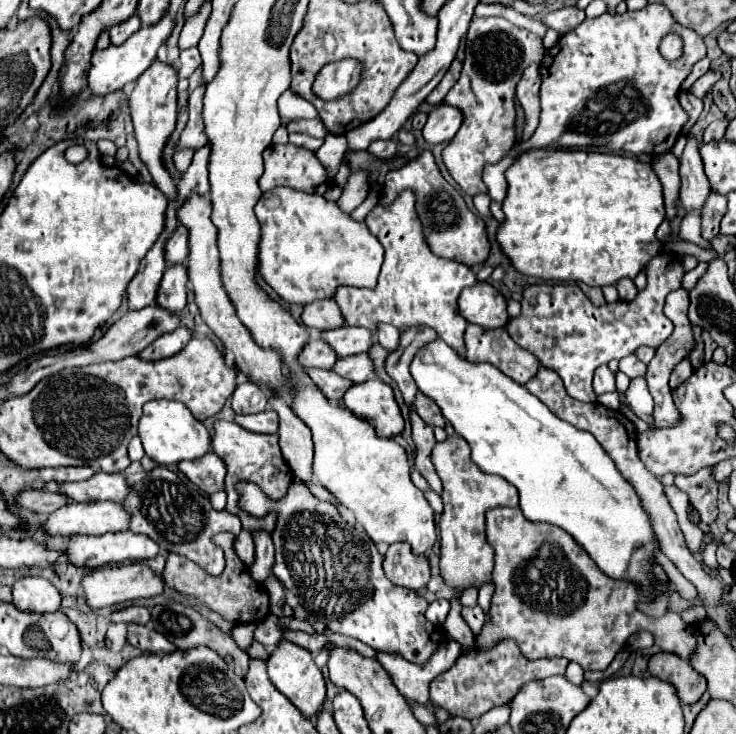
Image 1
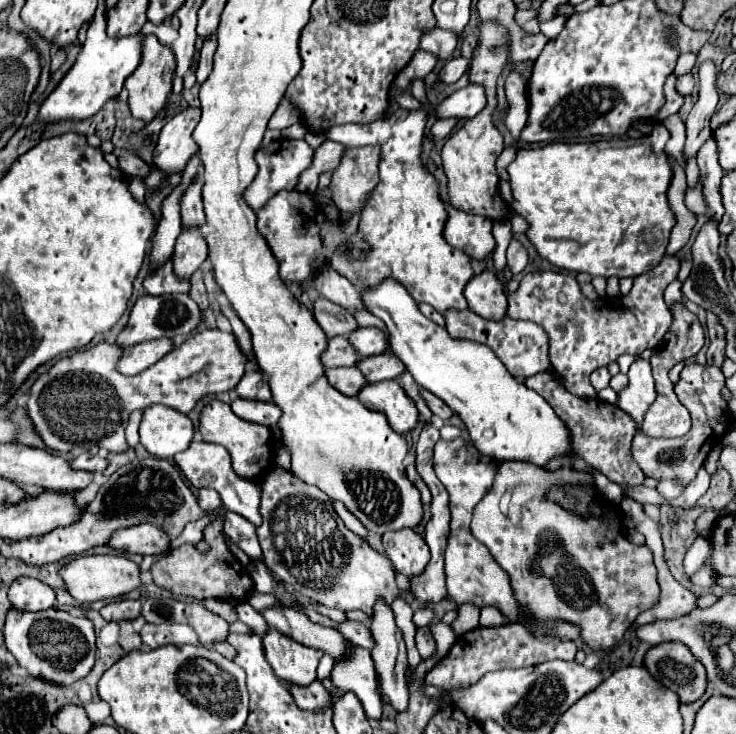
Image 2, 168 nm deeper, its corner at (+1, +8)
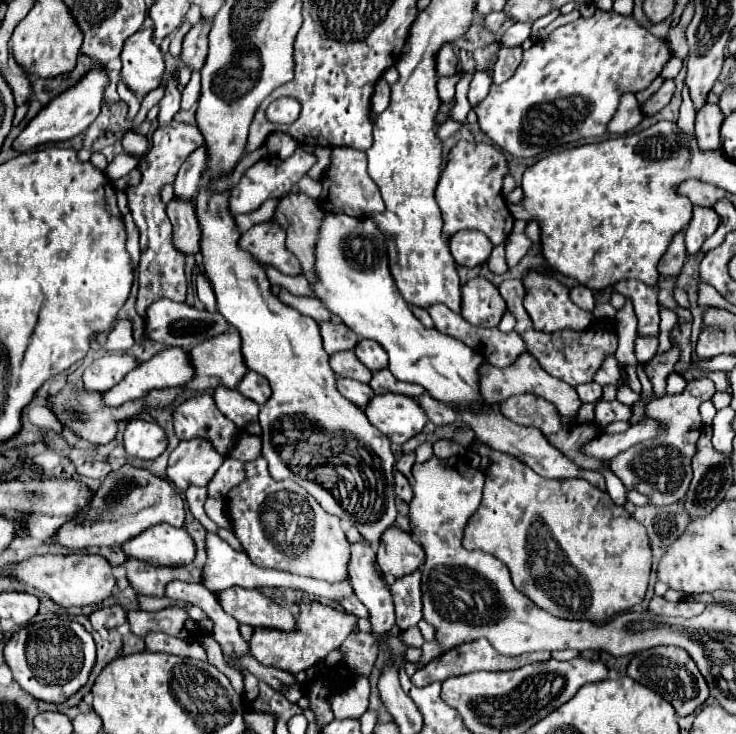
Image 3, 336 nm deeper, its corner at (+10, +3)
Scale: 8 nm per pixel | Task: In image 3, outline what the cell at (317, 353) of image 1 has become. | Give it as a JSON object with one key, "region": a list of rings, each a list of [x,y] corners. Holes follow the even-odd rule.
{"region":[[[346,350],[342,354],[332,354],[330,368],[336,372],[336,376],[354,378],[354,380],[364,382],[364,384],[372,378],[372,372],[360,364],[360,360],[356,358],[356,354],[352,350]]]}

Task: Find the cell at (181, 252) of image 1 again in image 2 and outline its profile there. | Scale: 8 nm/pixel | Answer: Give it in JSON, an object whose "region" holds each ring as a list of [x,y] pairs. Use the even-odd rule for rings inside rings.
{"region":[[[199,175],[183,191],[181,197],[181,221],[183,225],[203,227],[203,203],[201,203],[201,179]]]}

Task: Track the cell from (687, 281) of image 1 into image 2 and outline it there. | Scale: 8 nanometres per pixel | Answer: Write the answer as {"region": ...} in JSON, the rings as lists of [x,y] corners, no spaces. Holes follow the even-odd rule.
{"region":[[[676,279],[670,283],[664,291],[664,300],[668,307],[675,303],[683,303],[683,294],[681,292],[682,283]]]}

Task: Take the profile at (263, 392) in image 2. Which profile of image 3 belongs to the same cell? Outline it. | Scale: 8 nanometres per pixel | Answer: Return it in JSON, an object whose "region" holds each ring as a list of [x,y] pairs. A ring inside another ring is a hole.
{"region":[[[248,372],[248,374],[242,378],[242,382],[238,384],[236,390],[238,390],[242,396],[254,400],[254,402],[260,404],[260,406],[262,406],[262,404],[270,398],[270,394],[272,394],[266,378],[262,378],[262,376],[256,374],[256,372]]]}

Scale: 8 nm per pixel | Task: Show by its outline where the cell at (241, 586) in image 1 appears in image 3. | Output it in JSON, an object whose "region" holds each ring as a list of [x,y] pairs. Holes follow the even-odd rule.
{"region":[[[200,522],[186,524],[188,534],[192,536],[196,544],[196,558],[190,564],[182,566],[152,566],[136,558],[128,558],[124,562],[124,568],[128,568],[128,580],[130,584],[146,596],[158,596],[162,598],[166,592],[166,584],[172,580],[184,580],[184,582],[202,582],[202,570],[204,570],[204,540],[206,530]]]}

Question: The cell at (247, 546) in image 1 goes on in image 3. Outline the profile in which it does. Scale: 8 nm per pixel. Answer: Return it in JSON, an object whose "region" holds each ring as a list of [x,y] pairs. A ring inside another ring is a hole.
{"region":[[[208,498],[208,502],[206,502],[206,514],[208,514],[220,528],[232,530],[230,518],[228,518],[228,514],[226,514],[226,504],[224,504],[224,500],[212,500],[212,498]]]}

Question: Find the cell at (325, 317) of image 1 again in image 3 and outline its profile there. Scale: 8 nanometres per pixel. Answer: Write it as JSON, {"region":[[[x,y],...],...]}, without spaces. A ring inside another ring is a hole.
{"region":[[[318,322],[322,340],[324,340],[324,350],[328,354],[340,352],[340,350],[352,350],[358,342],[358,336],[344,324],[344,322]]]}

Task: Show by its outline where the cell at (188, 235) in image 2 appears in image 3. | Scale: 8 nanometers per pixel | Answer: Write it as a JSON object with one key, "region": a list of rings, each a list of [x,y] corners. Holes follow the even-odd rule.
{"region":[[[172,200],[168,202],[168,218],[172,222],[174,228],[174,246],[178,246],[178,250],[182,250],[182,254],[190,256],[190,254],[198,254],[200,246],[198,246],[198,238],[200,238],[200,230],[198,230],[198,222],[194,216],[194,202],[178,202]]]}

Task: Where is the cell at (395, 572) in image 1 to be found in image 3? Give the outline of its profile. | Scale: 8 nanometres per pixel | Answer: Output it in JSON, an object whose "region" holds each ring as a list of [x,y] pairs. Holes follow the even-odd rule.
{"region":[[[392,526],[380,538],[376,560],[386,574],[402,578],[422,564],[424,550],[410,538],[408,532]]]}

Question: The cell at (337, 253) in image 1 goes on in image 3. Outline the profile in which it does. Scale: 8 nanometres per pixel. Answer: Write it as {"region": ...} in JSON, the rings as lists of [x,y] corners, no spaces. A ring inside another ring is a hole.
{"region":[[[268,220],[246,230],[238,244],[242,250],[248,250],[260,264],[274,266],[276,270],[288,276],[298,276],[300,264],[294,258],[294,254],[290,254],[284,240],[286,240],[286,230],[282,230],[278,222]]]}

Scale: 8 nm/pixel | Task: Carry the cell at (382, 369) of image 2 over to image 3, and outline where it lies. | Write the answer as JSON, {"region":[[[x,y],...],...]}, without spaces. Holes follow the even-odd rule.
{"region":[[[378,370],[372,374],[372,380],[368,386],[374,390],[374,394],[384,394],[384,392],[396,392],[396,394],[406,394],[406,396],[420,396],[424,390],[418,384],[408,384],[400,382],[390,374],[390,370]]]}

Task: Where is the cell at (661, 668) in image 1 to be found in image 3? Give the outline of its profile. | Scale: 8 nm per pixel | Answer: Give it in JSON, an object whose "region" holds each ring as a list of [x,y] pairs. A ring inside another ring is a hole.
{"region":[[[660,646],[660,648],[650,648],[632,658],[628,664],[628,676],[634,678],[636,682],[644,684],[658,696],[662,696],[666,702],[670,702],[676,710],[678,716],[688,716],[696,708],[700,708],[706,698],[708,698],[708,686],[698,672],[694,660],[688,656],[686,650],[676,648],[676,646]]]}

